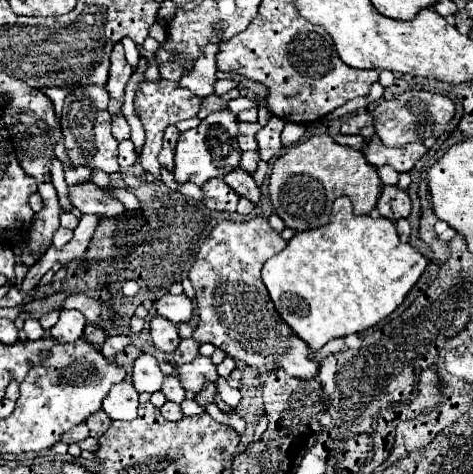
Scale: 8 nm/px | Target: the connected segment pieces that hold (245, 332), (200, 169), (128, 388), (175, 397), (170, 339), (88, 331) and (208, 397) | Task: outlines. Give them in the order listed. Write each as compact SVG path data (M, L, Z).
M251 217L247 221L223 219L211 229L189 271L199 309L199 325L193 339L197 343L213 343L235 361L243 361L249 367L275 365L283 367L289 377L307 381L317 377L319 363L311 359L313 351L309 345L295 337L291 327L275 311L259 275L263 263L285 245L281 233L277 233L265 217Z
M215 111L207 115L199 123L199 127L183 131L175 149L175 169L173 169L175 181L177 183L191 181L201 187L207 179L223 177L231 173L231 169L239 167L241 149L235 141L235 133L237 133L237 117L229 111Z
M125 379L109 391L109 395L103 401L103 411L111 419L131 421L137 417L137 405L139 405L139 393L135 391L133 383Z
M167 375L167 377L165 377L161 391L163 391L163 395L165 395L169 401L175 401L175 403L181 403L181 401L185 399L185 389L181 387L179 379L173 377L173 375Z
M153 315L151 321L149 321L149 333L151 333L151 339L155 343L157 349L165 351L165 353L171 353L177 349L181 337L179 337L179 331L177 331L177 325L167 321L165 317L159 317L159 315Z
M87 323L87 325L85 325L85 331L83 331L83 339L89 341L91 345L103 345L103 341L105 341L105 331L103 331L101 327L97 327L97 325Z
M205 383L205 387L195 393L195 401L197 405L201 405L203 409L209 405L209 403L215 403L215 385L213 383Z

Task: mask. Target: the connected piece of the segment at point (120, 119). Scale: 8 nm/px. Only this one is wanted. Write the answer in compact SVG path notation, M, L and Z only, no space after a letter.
M113 115L113 137L117 141L129 139L129 123L123 115Z

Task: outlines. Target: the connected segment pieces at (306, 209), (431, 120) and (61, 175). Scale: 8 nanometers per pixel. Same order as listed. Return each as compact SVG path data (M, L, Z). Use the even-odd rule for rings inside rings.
M313 135L303 143L289 147L275 159L269 175L269 197L275 213L295 231L325 225L331 215L335 197L347 195L353 203L355 215L367 215L381 193L381 179L365 161L363 151L345 147L333 141L331 135Z
M405 91L403 95L383 101L375 107L373 127L385 147L403 147L415 141L421 141L423 145L431 147L445 131L453 115L455 115L455 105L449 97L439 93L427 93L427 91Z
M57 157L51 159L51 179L53 179L53 185L57 189L57 195L59 195L59 203L63 207L63 211L71 211L73 205L67 201L67 183L65 183L65 169L61 165L61 161Z

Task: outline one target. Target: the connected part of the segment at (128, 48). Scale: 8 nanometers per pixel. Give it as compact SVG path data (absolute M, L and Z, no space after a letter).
M123 37L121 43L123 43L123 47L125 47L125 57L127 57L127 61L135 67L135 65L139 63L139 53L137 53L137 45L135 45L135 41L129 39L129 37Z

